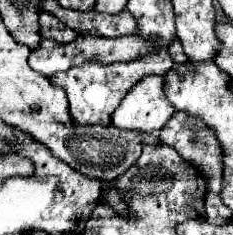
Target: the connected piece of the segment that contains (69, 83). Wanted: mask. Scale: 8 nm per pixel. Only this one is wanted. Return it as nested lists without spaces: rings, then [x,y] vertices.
[[[159,47],[157,51],[151,51],[145,57],[129,61],[129,63],[111,63],[111,65],[99,65],[95,61],[83,63],[79,67],[71,67],[69,71],[53,75],[51,83],[65,89],[69,105],[71,105],[71,117],[75,123],[79,123],[79,125],[109,125],[111,113],[119,107],[121,99],[129,93],[129,89],[143,75],[165,75],[171,67],[173,67],[173,59],[171,59],[167,47]]]

